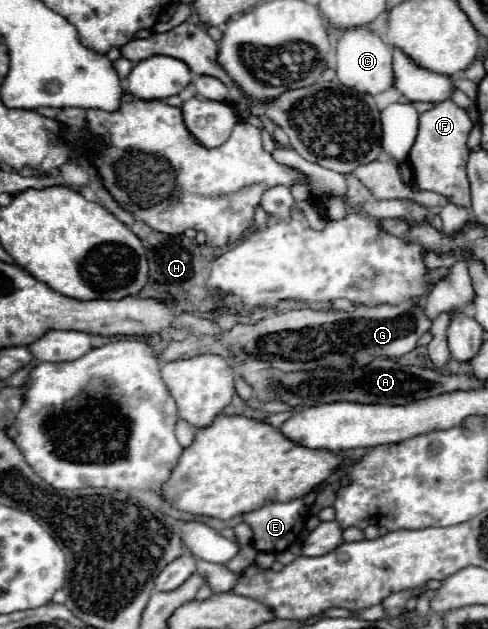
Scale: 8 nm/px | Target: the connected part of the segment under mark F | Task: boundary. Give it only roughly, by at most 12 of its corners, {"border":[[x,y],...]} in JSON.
{"border":[[454,101],[420,115],[416,187],[470,209],[472,121]]}

